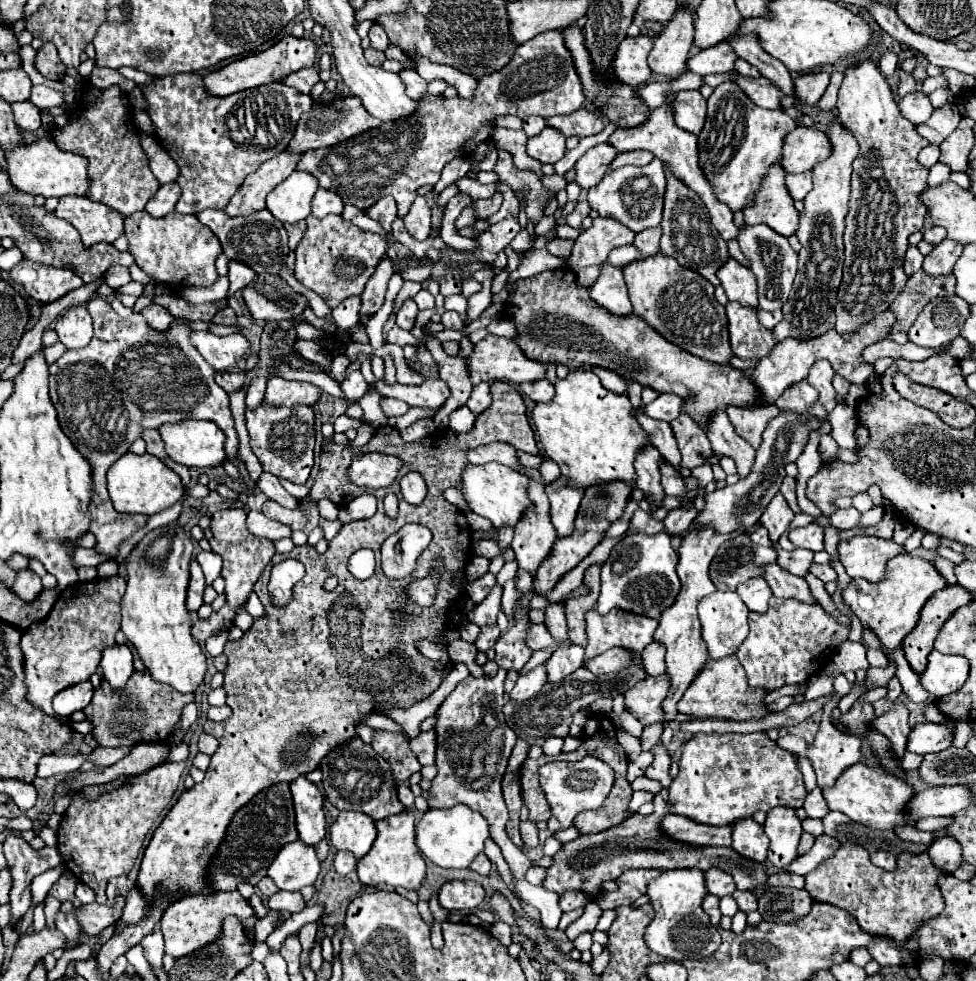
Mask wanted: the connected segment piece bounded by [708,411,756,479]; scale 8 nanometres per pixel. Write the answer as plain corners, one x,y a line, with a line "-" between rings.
716,411
712,415
710,427
708,427
708,439
712,443
712,451
716,457
726,455
736,461
740,479
744,479
752,471
756,449
748,441
744,441
740,435
736,435
726,413

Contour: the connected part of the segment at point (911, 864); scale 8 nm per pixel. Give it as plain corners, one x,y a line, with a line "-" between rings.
842,841
832,857
824,859
814,871
804,875
804,889
818,903
828,903
848,911
864,933
876,937
880,935
896,941
896,945
902,945
924,919
930,919
942,911
944,899
936,885
940,875
944,873
930,863
928,853
902,853
898,855
898,871
888,873
872,865
864,847
852,841

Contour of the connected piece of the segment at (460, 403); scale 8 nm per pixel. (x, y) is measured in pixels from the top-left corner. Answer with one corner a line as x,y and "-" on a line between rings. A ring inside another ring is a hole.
424,327
424,335
428,337
426,339
428,351
440,363
440,377
448,383
448,389
450,389
450,397
434,415
434,425
436,425
436,429
448,429
450,413
464,407
470,397
470,391
472,391
472,383
470,383
468,367
466,367
466,357
448,357
442,351
440,341
426,327

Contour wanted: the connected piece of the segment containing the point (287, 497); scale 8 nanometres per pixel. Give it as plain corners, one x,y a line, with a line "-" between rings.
262,473
260,481
258,481
256,485
258,485
272,501
280,503
282,507
286,507
286,509
296,509
296,507
298,507
298,499
292,497
292,495
280,485
278,477
274,477
274,475
270,475
270,473

